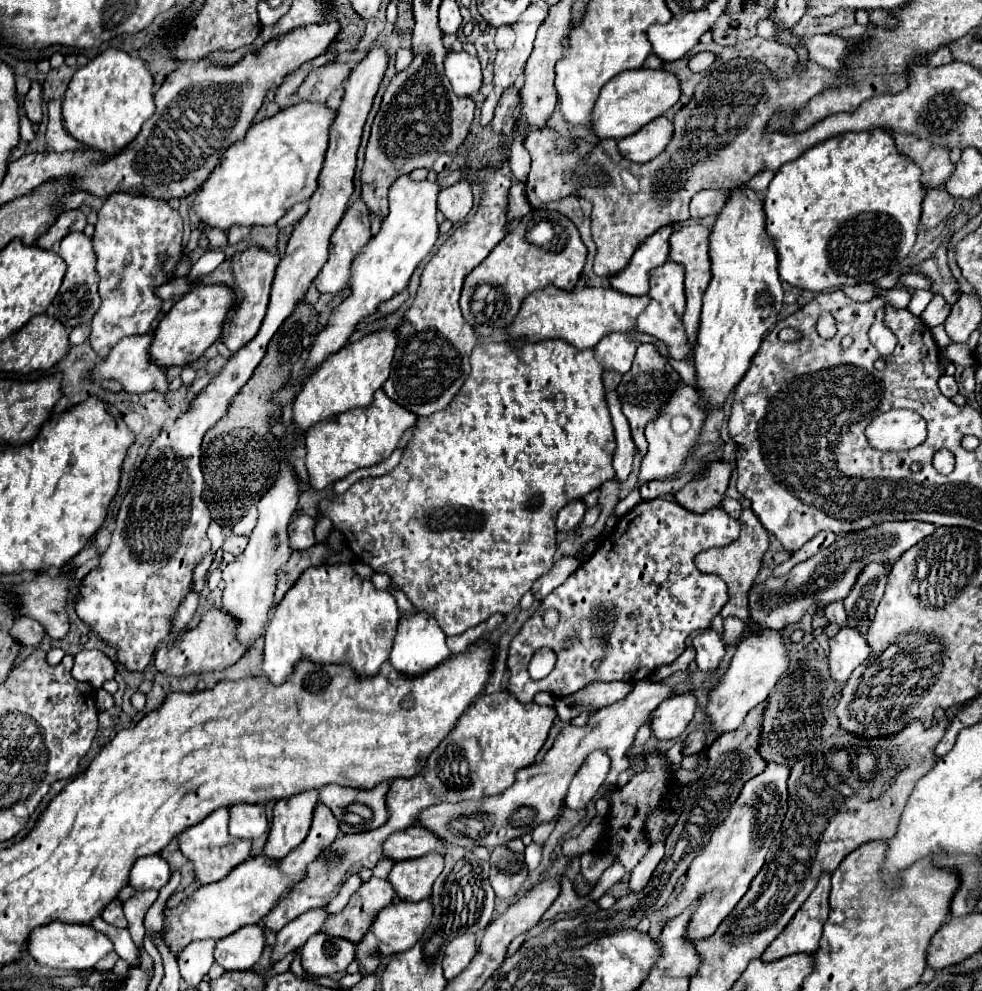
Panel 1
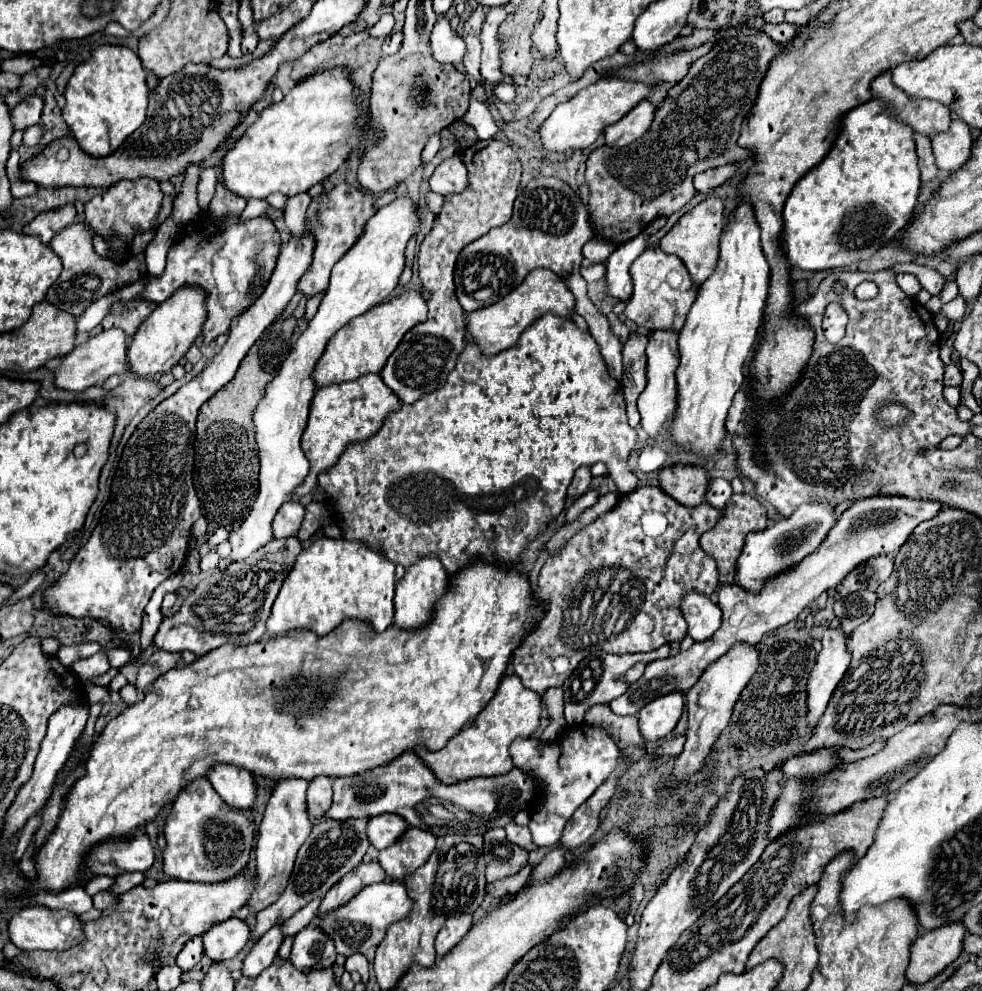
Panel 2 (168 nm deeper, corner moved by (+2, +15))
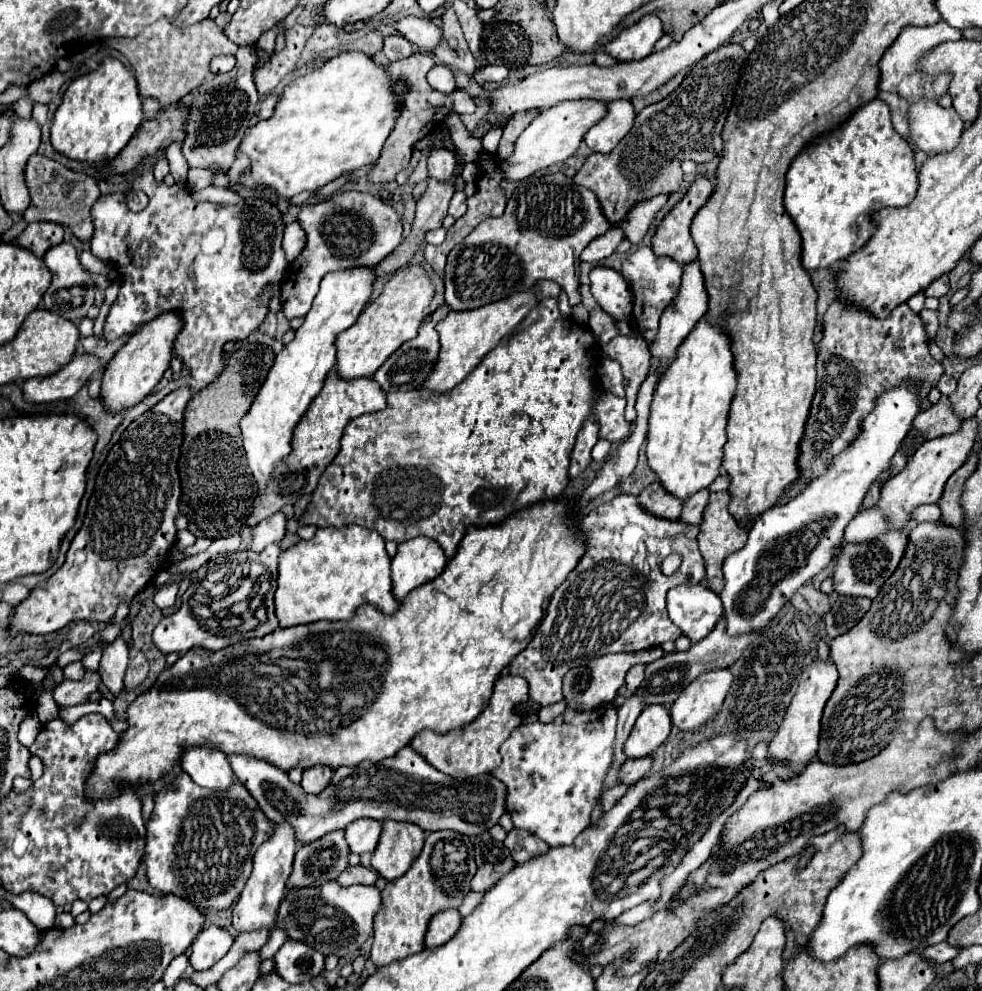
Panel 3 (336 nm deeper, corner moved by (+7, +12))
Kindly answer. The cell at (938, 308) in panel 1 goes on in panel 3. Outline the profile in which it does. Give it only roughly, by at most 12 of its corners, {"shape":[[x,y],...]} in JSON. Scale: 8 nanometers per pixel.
{"shape":[[947,275],[925,289],[927,297],[943,297],[949,291]]}

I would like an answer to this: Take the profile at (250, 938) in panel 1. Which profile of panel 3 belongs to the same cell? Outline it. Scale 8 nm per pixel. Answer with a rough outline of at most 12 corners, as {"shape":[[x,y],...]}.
{"shape":[[219,925],[205,927],[191,945],[191,967],[205,971],[235,939]]}

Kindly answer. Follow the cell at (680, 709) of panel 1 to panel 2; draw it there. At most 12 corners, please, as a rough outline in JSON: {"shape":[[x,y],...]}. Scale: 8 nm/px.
{"shape":[[680,692],[662,696],[638,714],[648,742],[666,738],[684,710]]}

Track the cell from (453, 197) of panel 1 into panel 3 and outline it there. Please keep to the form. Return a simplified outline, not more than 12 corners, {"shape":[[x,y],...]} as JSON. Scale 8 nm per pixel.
{"shape":[[433,149],[429,177],[441,183],[453,179],[457,161],[453,151]]}

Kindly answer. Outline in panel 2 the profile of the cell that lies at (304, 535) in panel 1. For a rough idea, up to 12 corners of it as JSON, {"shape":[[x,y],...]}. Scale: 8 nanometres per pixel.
{"shape":[[288,500],[272,522],[274,538],[296,536],[304,506]]}

